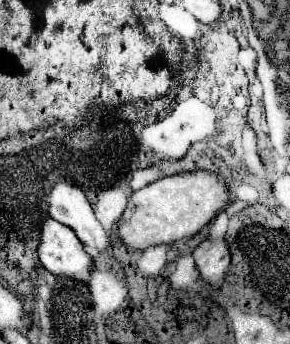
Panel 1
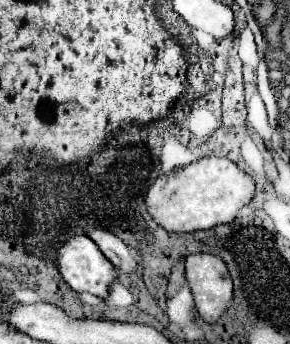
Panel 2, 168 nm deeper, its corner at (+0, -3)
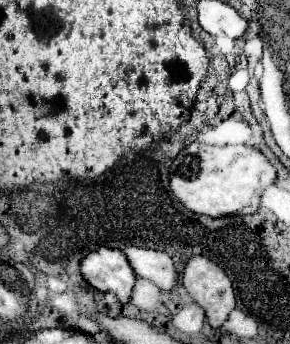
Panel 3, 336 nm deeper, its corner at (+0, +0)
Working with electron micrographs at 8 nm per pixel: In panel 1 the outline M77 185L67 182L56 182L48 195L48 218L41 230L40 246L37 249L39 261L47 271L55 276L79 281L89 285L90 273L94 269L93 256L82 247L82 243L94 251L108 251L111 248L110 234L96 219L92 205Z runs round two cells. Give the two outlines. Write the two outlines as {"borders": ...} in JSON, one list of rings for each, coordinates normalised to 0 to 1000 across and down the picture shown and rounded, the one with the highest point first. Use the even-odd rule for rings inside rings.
{"borders":[[[[193,529],[166,567],[166,619],[176,637],[241,660],[297,718],[324,730],[372,730],[383,721],[383,683],[331,637],[303,584],[266,538]]],[[[166,634],[148,651],[138,698],[128,735],[141,770],[162,788],[207,808],[307,828],[324,753],[290,727],[241,660]]]]}

